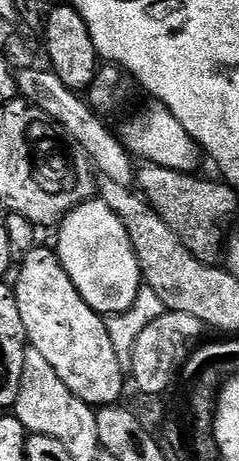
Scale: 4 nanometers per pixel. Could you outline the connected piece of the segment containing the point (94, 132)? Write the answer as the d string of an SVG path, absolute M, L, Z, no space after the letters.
M36 70L18 71L17 81L21 96L26 101L32 102L38 108L42 108L51 118L55 118L62 124L69 134L76 138L86 151L98 169L108 179L120 184L132 185L135 180L134 157L128 148L121 142L120 135L108 128L106 121L97 115L97 112L90 106L88 99L81 92L73 92L62 82L54 71L39 73Z

